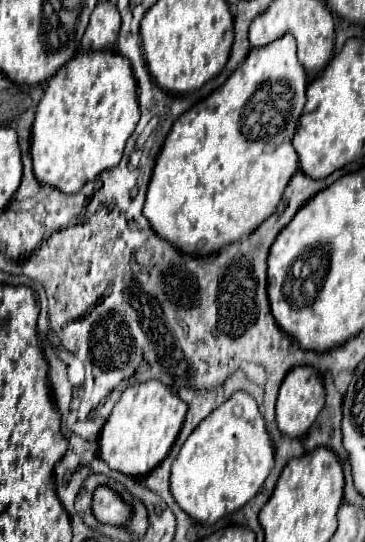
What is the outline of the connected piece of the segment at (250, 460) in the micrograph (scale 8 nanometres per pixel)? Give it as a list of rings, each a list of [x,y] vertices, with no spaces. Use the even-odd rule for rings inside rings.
[[[236,391],[190,433],[174,459],[170,489],[182,511],[194,521],[212,525],[254,499],[272,467],[274,447],[258,403],[248,393]]]

